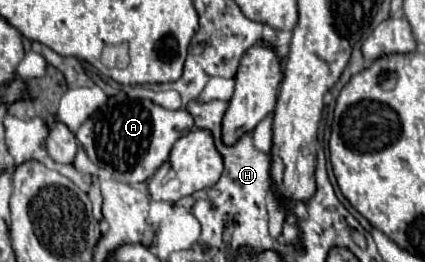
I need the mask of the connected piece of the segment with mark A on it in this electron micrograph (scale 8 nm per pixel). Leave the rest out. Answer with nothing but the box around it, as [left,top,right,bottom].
[76,99,194,183]

